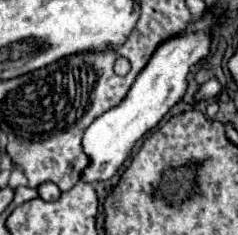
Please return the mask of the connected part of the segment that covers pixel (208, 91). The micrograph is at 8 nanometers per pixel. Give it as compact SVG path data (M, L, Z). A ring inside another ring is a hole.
M210 79L210 81L206 81L206 83L200 87L196 99L210 99L210 97L220 95L220 91L222 91L220 81L218 81L218 79Z

